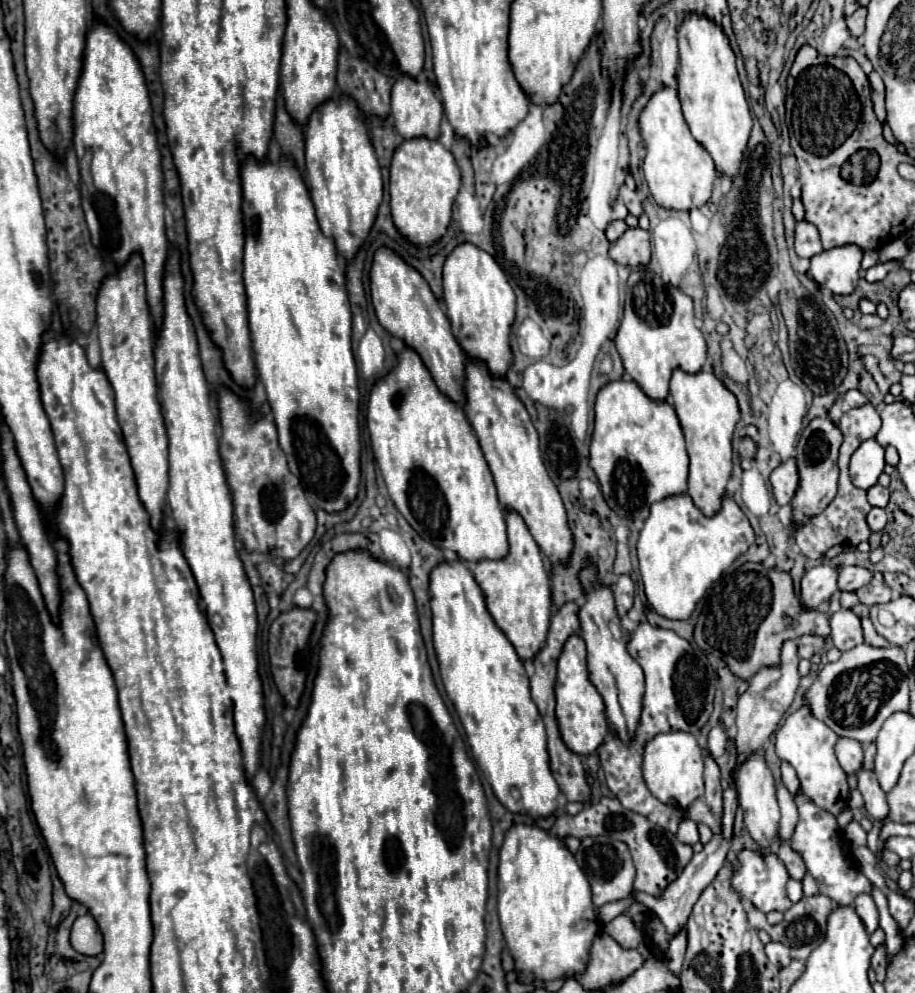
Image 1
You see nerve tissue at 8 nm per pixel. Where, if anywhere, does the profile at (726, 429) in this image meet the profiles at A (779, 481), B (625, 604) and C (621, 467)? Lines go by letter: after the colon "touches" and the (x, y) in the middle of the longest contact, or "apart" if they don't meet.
A: apart
B: apart
C: touches (684, 442)

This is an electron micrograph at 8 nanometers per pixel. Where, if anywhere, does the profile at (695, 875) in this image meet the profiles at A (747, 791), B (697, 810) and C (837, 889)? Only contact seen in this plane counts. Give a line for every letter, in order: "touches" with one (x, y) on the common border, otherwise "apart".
A: touches (737, 793)
B: touches (720, 829)
C: apart

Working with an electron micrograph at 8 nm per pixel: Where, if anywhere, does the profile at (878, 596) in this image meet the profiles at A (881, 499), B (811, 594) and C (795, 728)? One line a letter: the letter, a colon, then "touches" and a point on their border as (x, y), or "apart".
A: apart
B: apart
C: apart

